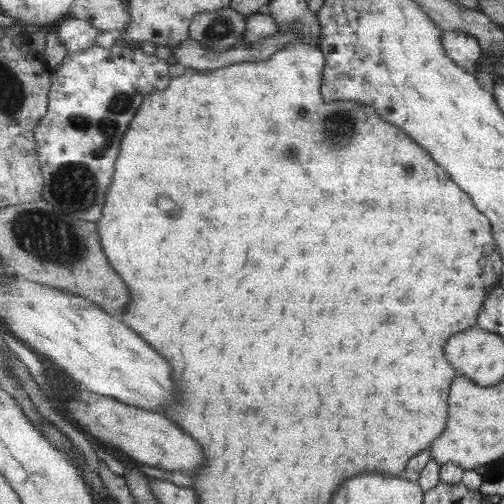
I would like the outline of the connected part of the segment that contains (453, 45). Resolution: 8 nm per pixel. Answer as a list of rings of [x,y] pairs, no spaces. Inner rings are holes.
[[[444,31],[443,44],[448,55],[467,71],[475,72],[484,58],[477,37],[466,32]]]

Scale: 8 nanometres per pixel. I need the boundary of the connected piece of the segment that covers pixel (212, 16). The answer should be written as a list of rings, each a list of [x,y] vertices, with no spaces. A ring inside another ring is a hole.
[[[231,7],[213,13],[195,15],[190,26],[190,37],[198,40],[209,51],[223,53],[231,50],[244,40],[247,21],[247,16],[233,10]]]

